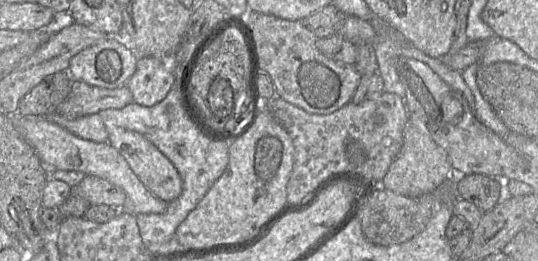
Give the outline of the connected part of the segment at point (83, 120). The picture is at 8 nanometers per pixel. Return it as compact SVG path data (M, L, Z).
M54 112L47 115L46 118L82 139L96 143L104 143L108 140L108 131L99 114L68 120Z

